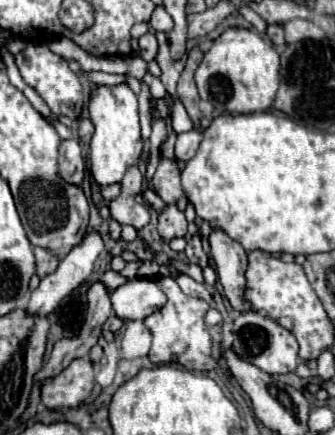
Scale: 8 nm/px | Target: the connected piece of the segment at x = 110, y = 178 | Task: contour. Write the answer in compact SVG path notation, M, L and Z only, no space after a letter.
M128 84L116 86L96 86L90 92L88 104L90 120L96 128L92 142L90 142L90 172L100 186L108 186L120 182L126 168L130 164L138 164L142 154L140 142L140 122L138 122L138 98L130 90Z

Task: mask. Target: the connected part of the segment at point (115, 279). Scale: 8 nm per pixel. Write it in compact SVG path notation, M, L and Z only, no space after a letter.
M108 270L104 276L102 276L102 280L104 280L104 286L108 288L108 292L112 294L118 286L122 286L124 284L124 280L126 278L122 278L118 272L112 272L112 270Z

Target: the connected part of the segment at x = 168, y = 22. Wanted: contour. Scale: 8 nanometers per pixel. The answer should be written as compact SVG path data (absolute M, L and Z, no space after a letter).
M156 6L154 14L152 14L152 18L150 18L150 24L152 24L154 30L166 32L166 34L174 28L174 20L172 20L172 16L164 10L164 6Z

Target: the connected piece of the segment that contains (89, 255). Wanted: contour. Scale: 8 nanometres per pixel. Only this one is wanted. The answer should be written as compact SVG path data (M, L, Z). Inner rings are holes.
M88 234L88 236L84 236L82 244L74 246L72 252L70 252L64 260L60 260L58 268L56 268L52 274L44 276L44 278L40 280L40 286L38 286L36 290L32 290L30 300L28 300L28 304L26 304L26 312L28 312L30 316L48 316L48 314L60 304L60 300L62 300L64 296L68 296L68 294L70 294L76 286L80 286L84 280L88 280L88 276L92 274L94 260L98 258L98 254L100 254L102 250L104 250L104 244L102 244L102 238L100 238L98 234Z

